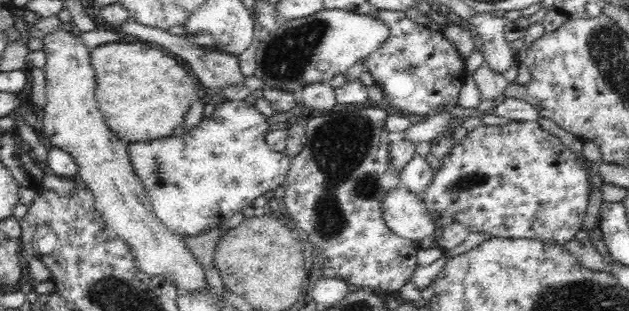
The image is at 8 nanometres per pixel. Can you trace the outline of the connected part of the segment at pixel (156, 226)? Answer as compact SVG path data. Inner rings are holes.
M60 26L51 34L41 38L44 43L43 51L47 53L47 64L45 65L46 76L46 105L43 117L40 119L38 132L47 142L47 145L55 146L67 152L76 162L77 181L93 193L97 214L106 222L107 226L115 231L131 248L134 254L134 265L136 268L149 276L160 276L166 278L178 287L179 294L193 294L210 288L207 283L205 269L193 256L187 243L183 241L184 236L173 234L159 217L151 205L151 197L141 185L139 177L133 171L130 155L128 154L128 142L121 140L105 122L102 112L98 109L95 99L96 77L91 65L91 52L83 45L81 39L74 29Z

